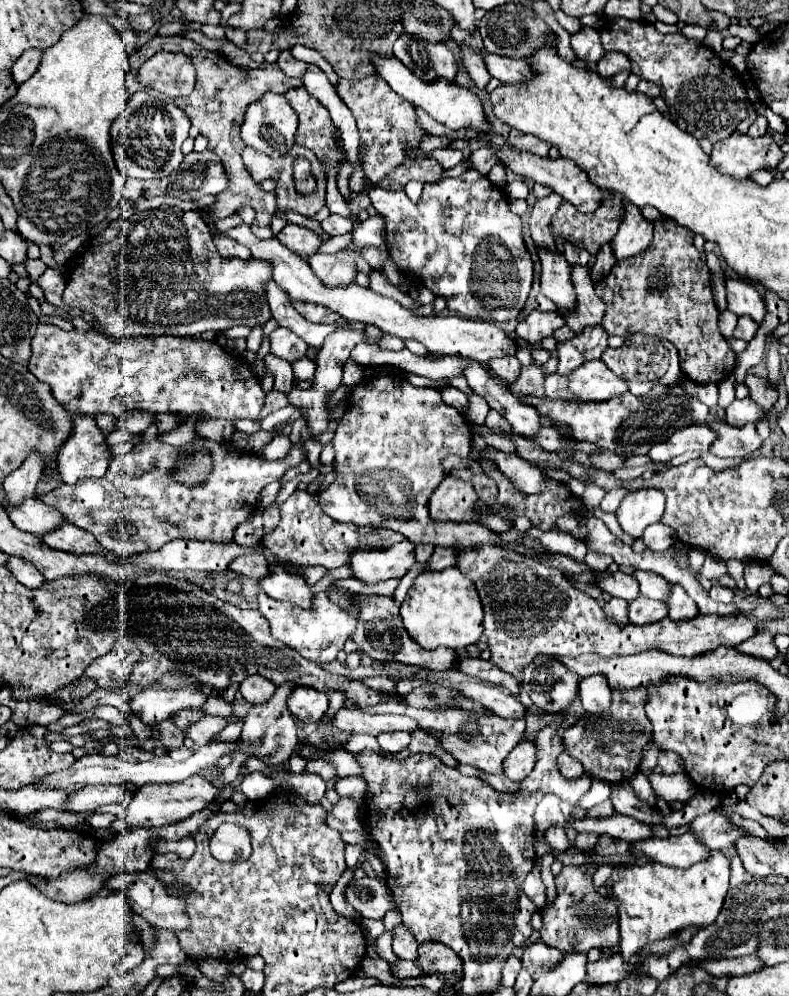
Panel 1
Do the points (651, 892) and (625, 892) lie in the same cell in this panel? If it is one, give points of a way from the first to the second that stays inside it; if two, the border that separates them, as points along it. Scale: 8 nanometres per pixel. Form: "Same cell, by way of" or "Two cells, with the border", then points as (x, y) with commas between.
Same cell, by way of (640, 890)

